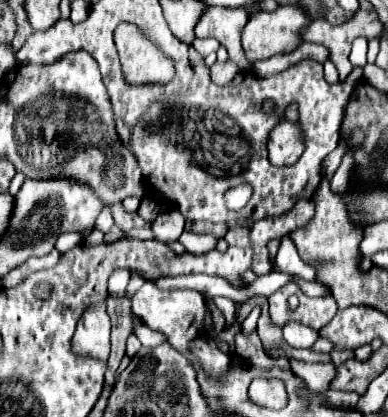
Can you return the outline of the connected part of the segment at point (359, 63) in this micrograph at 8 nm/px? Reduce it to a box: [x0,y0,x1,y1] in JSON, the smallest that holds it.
[350,38,368,68]

